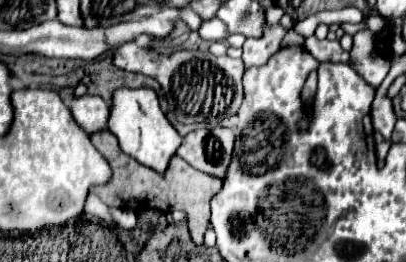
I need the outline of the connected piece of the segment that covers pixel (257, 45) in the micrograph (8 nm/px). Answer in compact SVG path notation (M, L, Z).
M263 25L263 35L259 39L249 37L243 43L243 63L245 67L265 65L267 59L281 49L281 41L287 35L287 29L281 25Z

